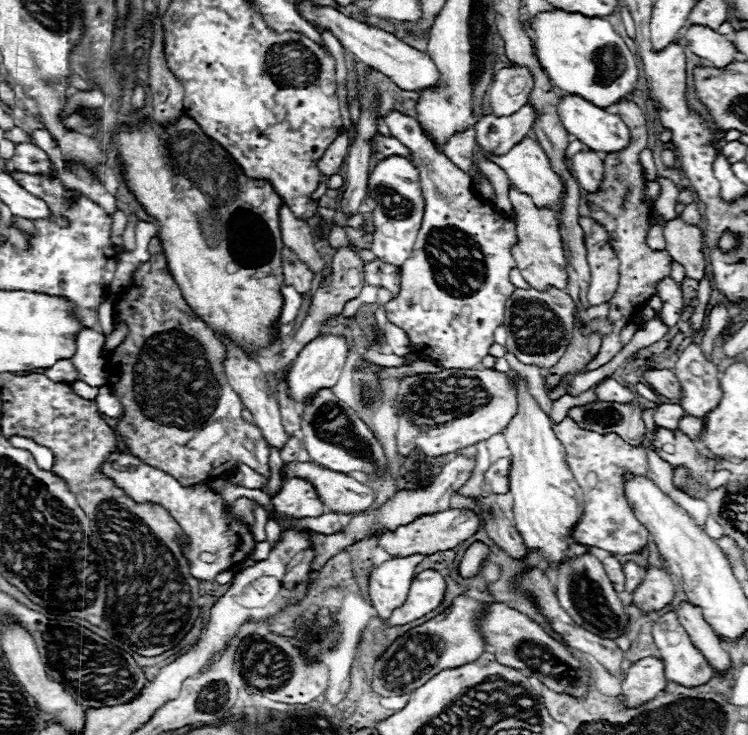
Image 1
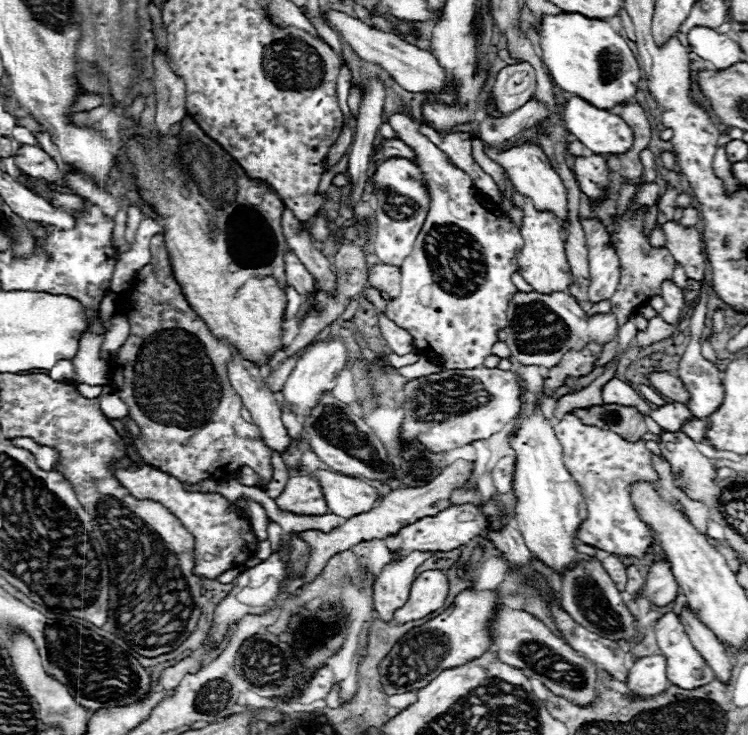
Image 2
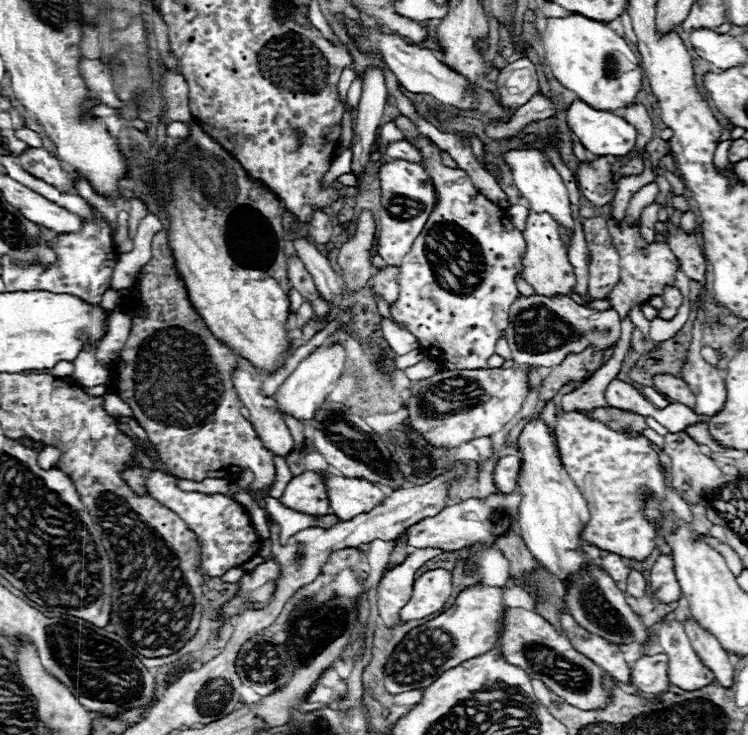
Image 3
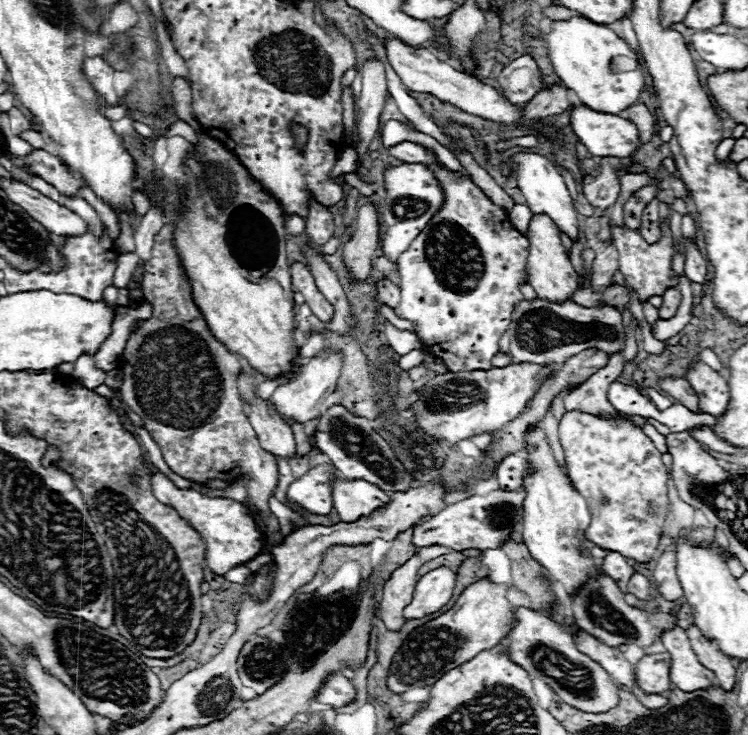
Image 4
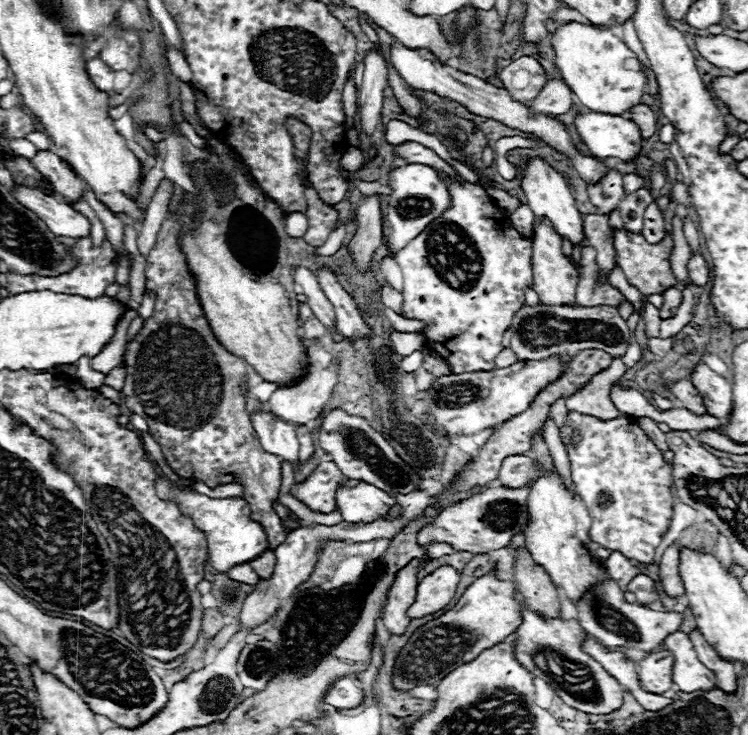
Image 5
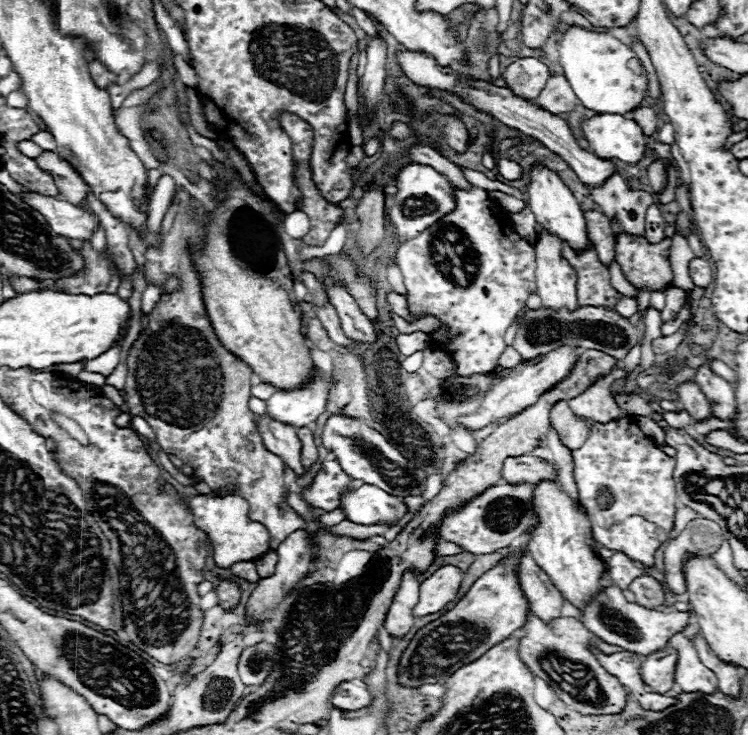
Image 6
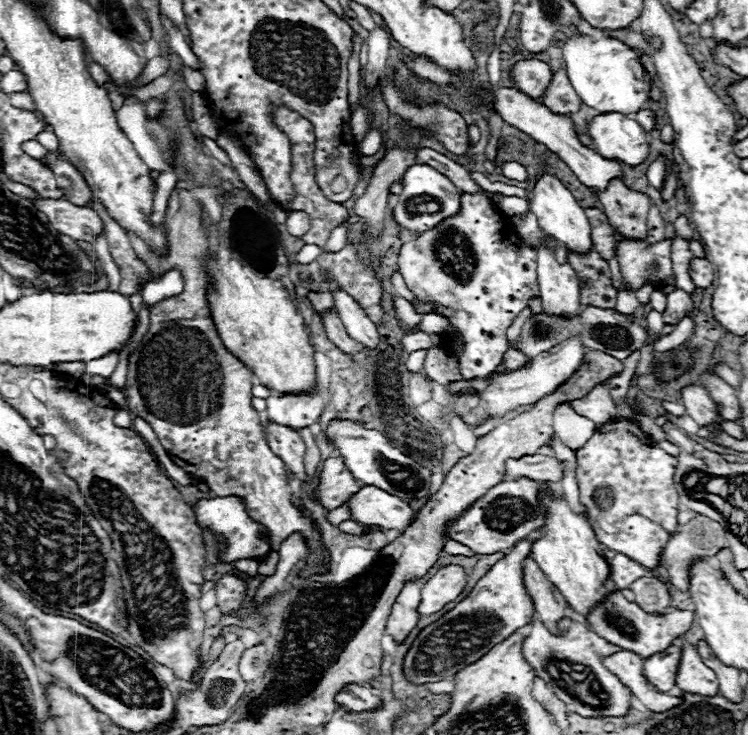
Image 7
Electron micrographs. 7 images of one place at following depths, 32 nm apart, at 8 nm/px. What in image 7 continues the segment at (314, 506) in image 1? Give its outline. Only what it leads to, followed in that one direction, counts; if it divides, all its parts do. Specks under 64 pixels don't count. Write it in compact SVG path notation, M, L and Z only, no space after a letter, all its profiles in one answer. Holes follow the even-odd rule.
M332 456L324 462L324 468L320 472L320 484L316 488L316 496L328 510L342 506L358 490L360 486L356 478L352 476L352 472L346 468L342 456Z

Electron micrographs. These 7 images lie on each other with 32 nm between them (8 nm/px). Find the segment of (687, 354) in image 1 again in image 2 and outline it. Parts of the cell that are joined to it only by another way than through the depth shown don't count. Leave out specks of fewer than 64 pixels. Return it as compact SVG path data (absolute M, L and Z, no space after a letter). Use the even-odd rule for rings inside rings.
M692 338L688 350L680 360L680 368L676 374L692 396L688 408L696 418L710 416L720 408L724 400L724 386L720 378L722 374L714 364L702 358L698 338Z

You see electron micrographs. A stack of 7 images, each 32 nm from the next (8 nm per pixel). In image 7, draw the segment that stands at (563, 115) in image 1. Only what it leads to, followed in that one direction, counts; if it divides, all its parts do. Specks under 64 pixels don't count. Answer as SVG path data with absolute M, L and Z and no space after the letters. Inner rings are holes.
M618 112L600 114L590 120L588 134L592 136L592 148L608 160L638 166L650 154L646 130L636 120Z

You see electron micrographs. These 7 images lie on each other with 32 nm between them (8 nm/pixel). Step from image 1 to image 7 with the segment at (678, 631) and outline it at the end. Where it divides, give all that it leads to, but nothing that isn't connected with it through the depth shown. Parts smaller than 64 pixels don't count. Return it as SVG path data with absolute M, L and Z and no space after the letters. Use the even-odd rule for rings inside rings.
M682 638L674 640L674 644L682 644L682 660L676 676L676 686L686 694L700 694L700 696L716 696L718 694L718 680L714 672L704 666L698 652Z

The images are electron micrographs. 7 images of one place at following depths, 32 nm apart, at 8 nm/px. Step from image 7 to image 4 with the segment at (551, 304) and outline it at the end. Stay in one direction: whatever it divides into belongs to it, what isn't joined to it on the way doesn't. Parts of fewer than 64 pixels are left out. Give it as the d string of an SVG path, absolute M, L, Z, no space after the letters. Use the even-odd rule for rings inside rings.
M534 214L530 220L530 228L528 228L526 238L530 242L530 256L528 256L530 286L544 300L550 300L550 302L572 300L572 294L578 288L578 274L576 274L574 266L570 264L568 254L564 252L556 224L546 214Z

